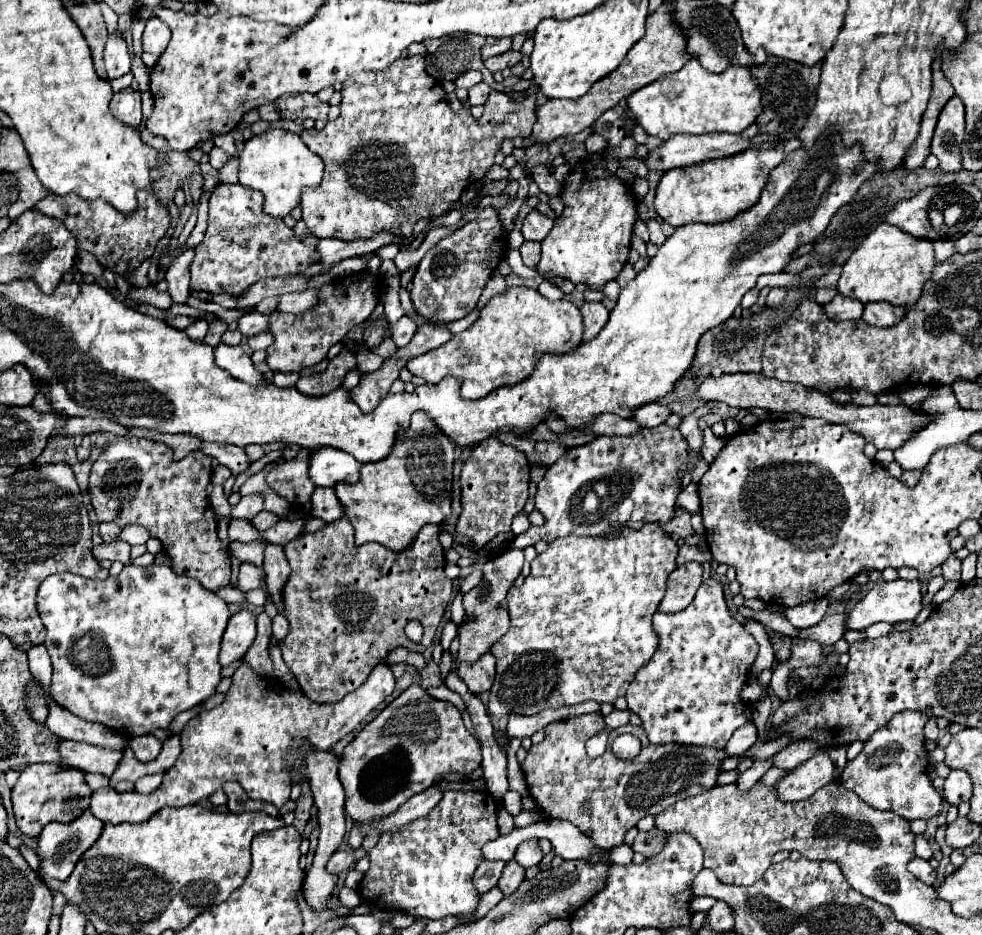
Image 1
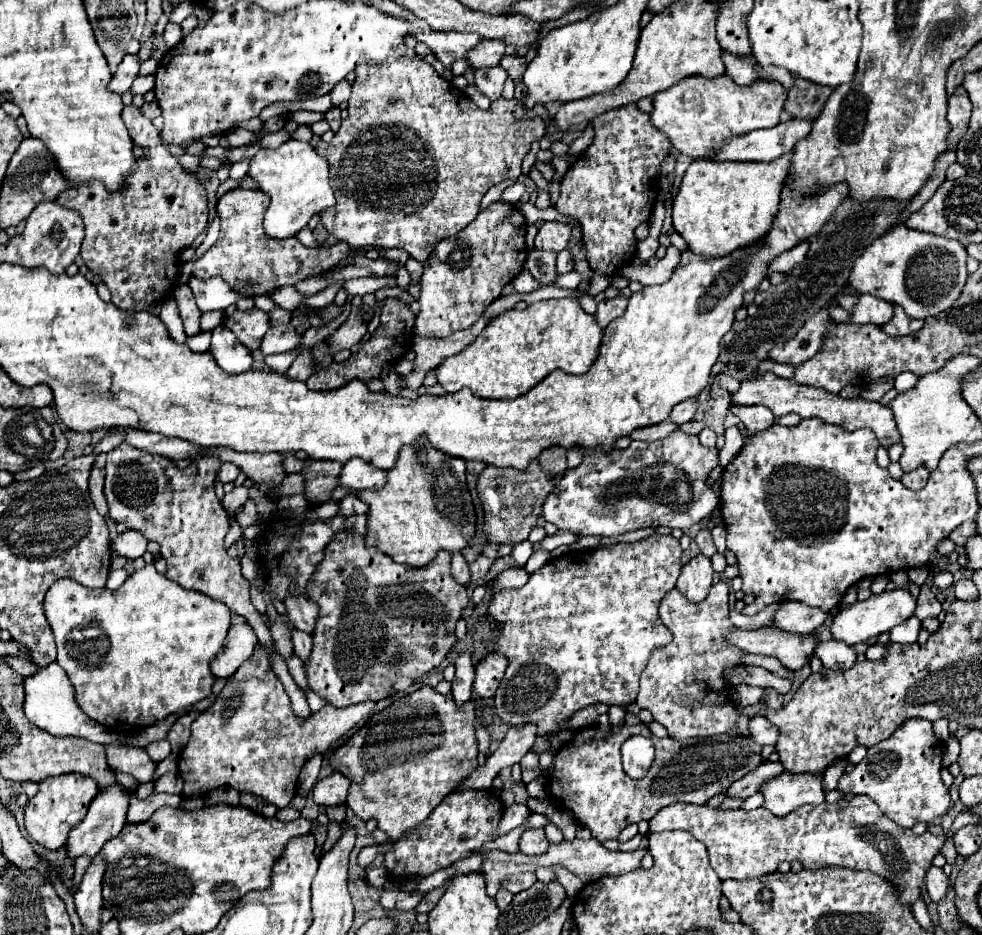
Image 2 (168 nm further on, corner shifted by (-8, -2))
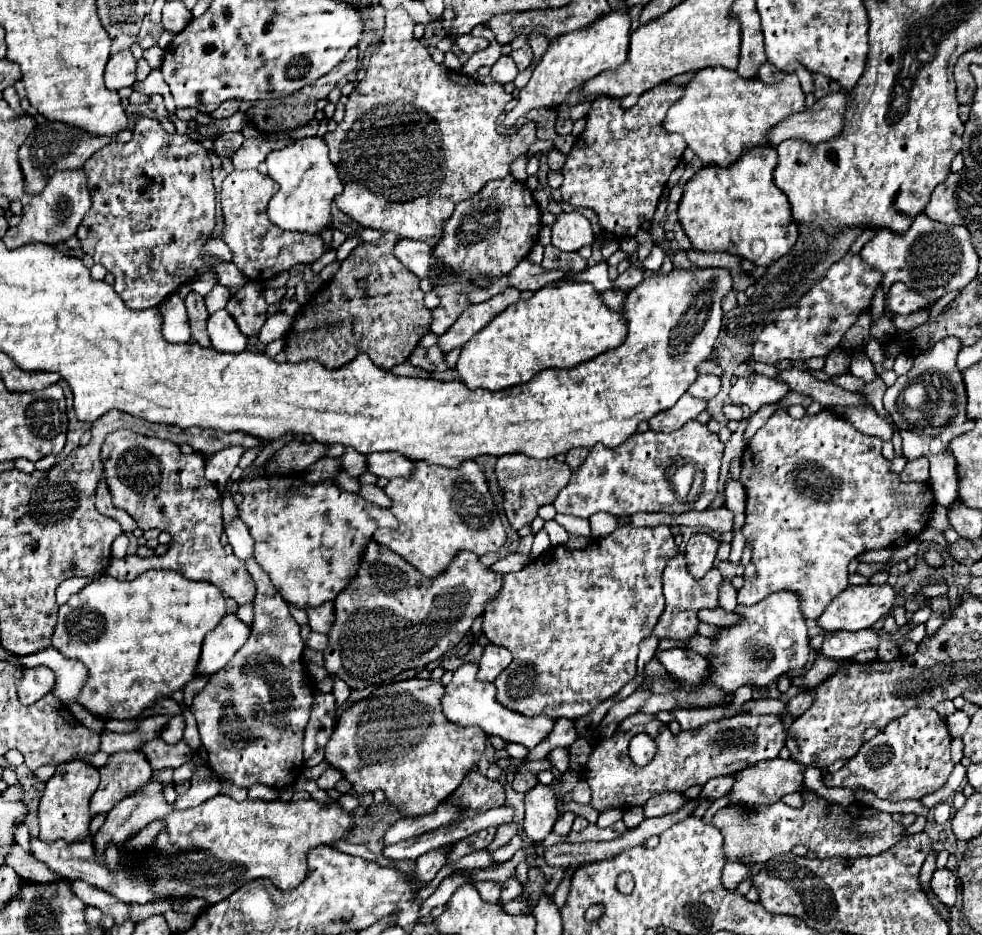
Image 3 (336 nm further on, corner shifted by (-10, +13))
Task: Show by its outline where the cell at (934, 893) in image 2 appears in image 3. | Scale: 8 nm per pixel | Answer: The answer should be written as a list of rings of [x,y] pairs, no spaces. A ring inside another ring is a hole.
[[[938,869],[934,871],[932,875],[932,891],[934,895],[940,899],[940,903],[948,905],[948,907],[954,907],[956,903],[956,897],[958,897],[958,891],[956,891],[956,873],[954,871],[948,871],[948,869]]]

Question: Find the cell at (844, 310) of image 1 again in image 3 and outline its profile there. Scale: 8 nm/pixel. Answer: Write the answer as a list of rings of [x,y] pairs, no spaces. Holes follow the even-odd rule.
[[[894,283],[890,287],[888,299],[886,299],[886,309],[900,313],[900,315],[908,315],[908,313],[914,313],[918,309],[932,309],[934,303],[936,303],[936,299],[922,297],[920,293],[906,287],[904,283]]]

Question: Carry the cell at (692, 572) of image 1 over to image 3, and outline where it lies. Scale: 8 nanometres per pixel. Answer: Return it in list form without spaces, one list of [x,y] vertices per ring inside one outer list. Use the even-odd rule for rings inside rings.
[[[696,533],[686,543],[686,561],[688,571],[694,579],[700,579],[706,575],[706,571],[712,569],[712,563],[716,559],[718,541],[708,533]]]

